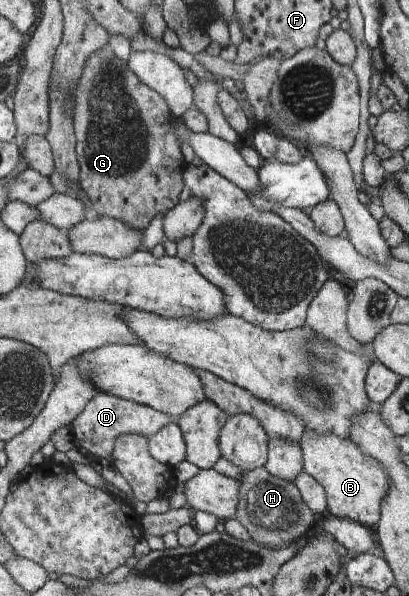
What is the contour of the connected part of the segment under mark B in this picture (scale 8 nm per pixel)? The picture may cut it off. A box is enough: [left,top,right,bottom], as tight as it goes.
[299,428,392,530]

